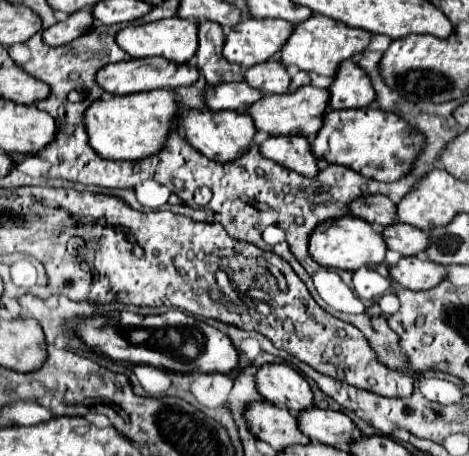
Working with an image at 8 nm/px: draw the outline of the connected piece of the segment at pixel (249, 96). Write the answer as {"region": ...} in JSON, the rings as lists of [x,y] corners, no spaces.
{"region":[[[221,83],[215,85],[213,97],[209,97],[209,87],[205,89],[205,105],[211,111],[249,111],[249,105],[257,99],[261,99],[265,93],[261,89],[253,89],[247,83]]]}

